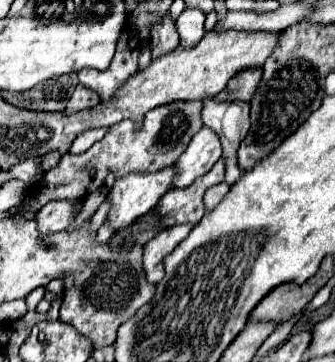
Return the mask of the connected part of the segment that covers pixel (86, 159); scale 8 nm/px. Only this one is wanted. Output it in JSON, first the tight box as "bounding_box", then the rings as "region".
{"bounding_box":[35,101,203,207],"region":[[[175,101],[175,103],[159,105],[147,111],[141,129],[135,129],[135,123],[125,119],[113,125],[107,137],[95,143],[89,151],[81,155],[65,153],[59,165],[47,171],[47,175],[43,177],[43,187],[35,187],[35,193],[39,195],[39,207],[43,207],[53,199],[77,201],[87,193],[101,189],[107,171],[113,171],[115,177],[123,177],[131,171],[157,171],[159,167],[173,165],[187,149],[193,135],[203,127],[201,111],[203,111],[201,101]]]}

